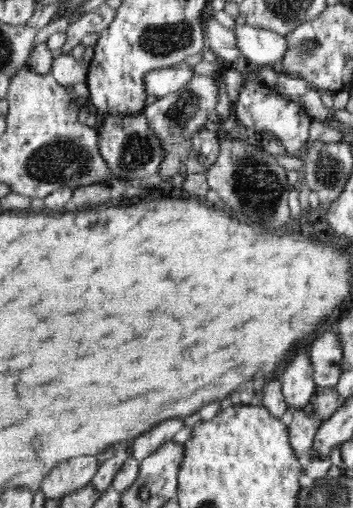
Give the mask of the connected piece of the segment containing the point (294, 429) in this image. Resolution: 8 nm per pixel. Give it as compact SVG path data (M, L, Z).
M292 410L292 421L287 426L289 430L289 444L297 460L304 466L308 461L308 450L312 446L314 435L322 419L315 413L303 410Z

